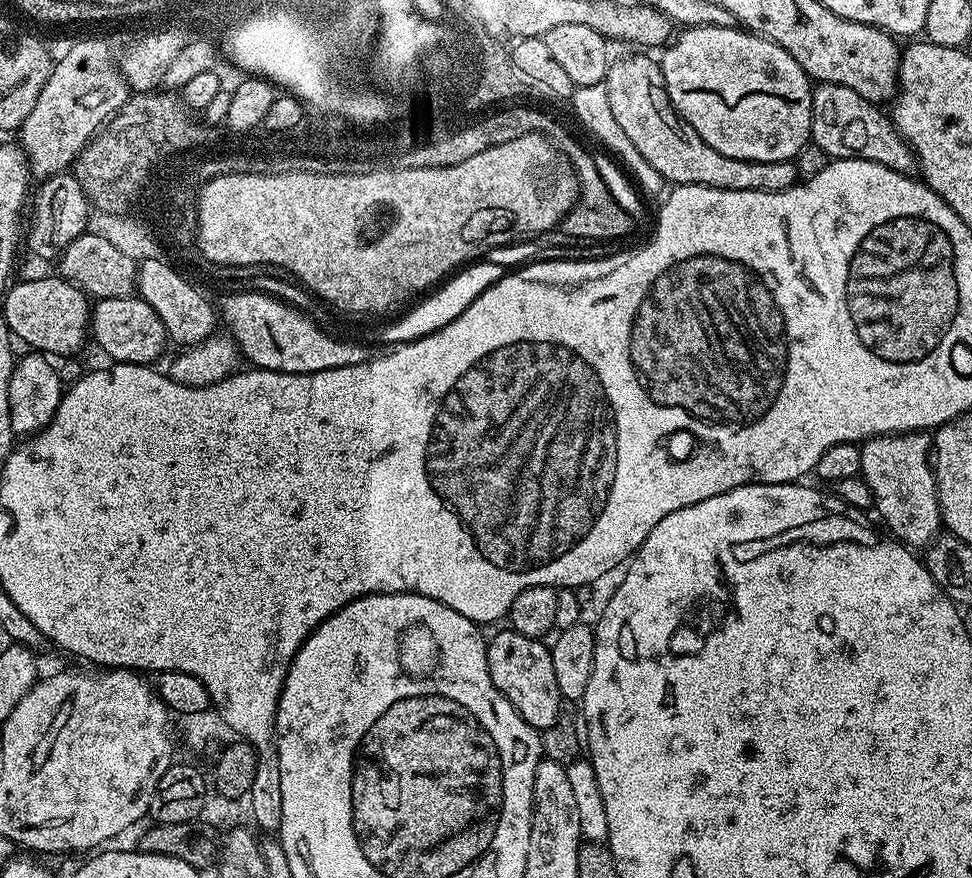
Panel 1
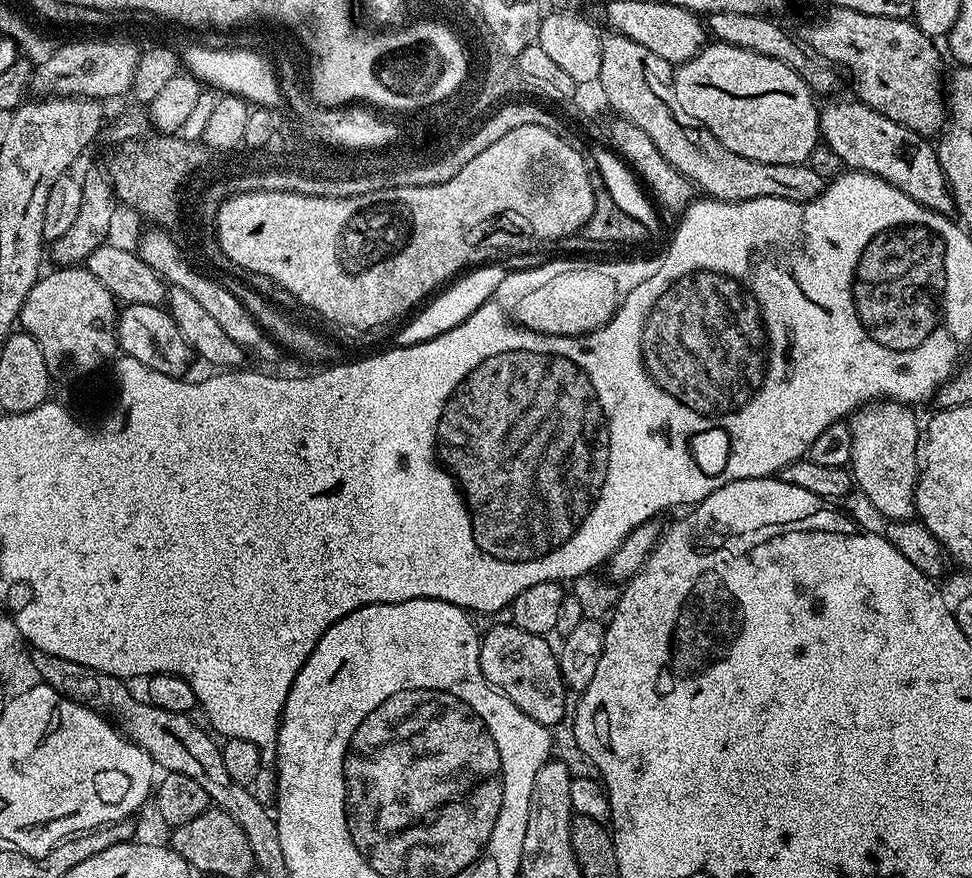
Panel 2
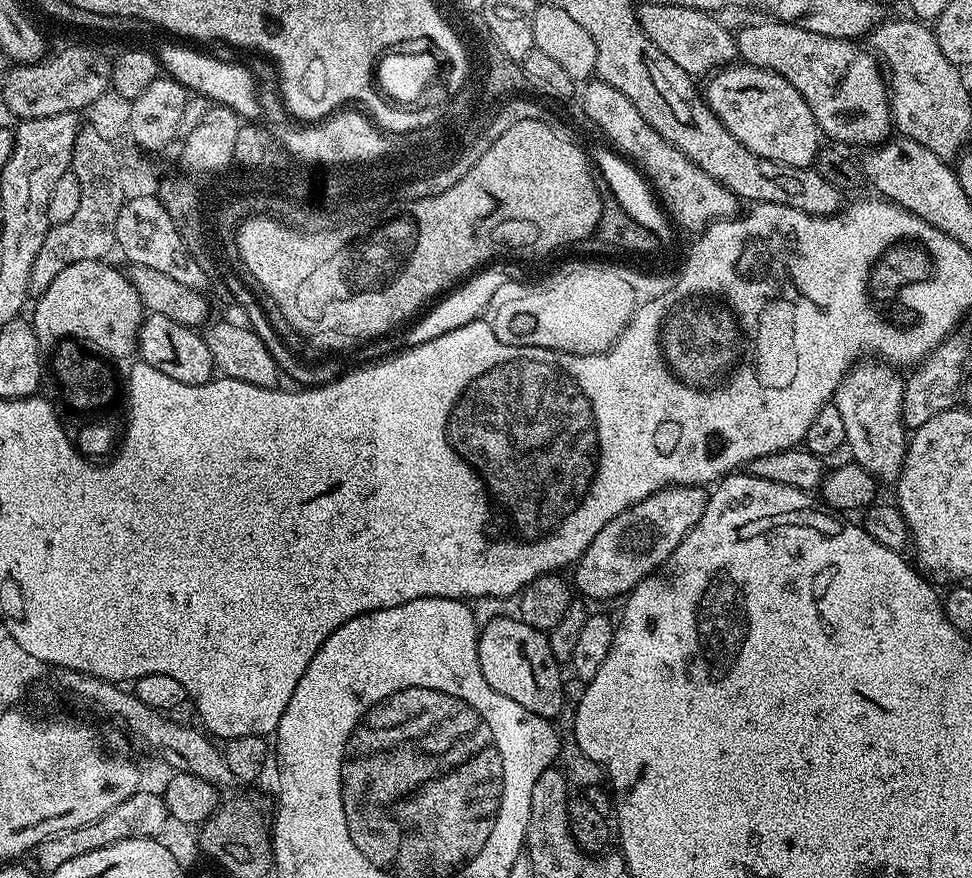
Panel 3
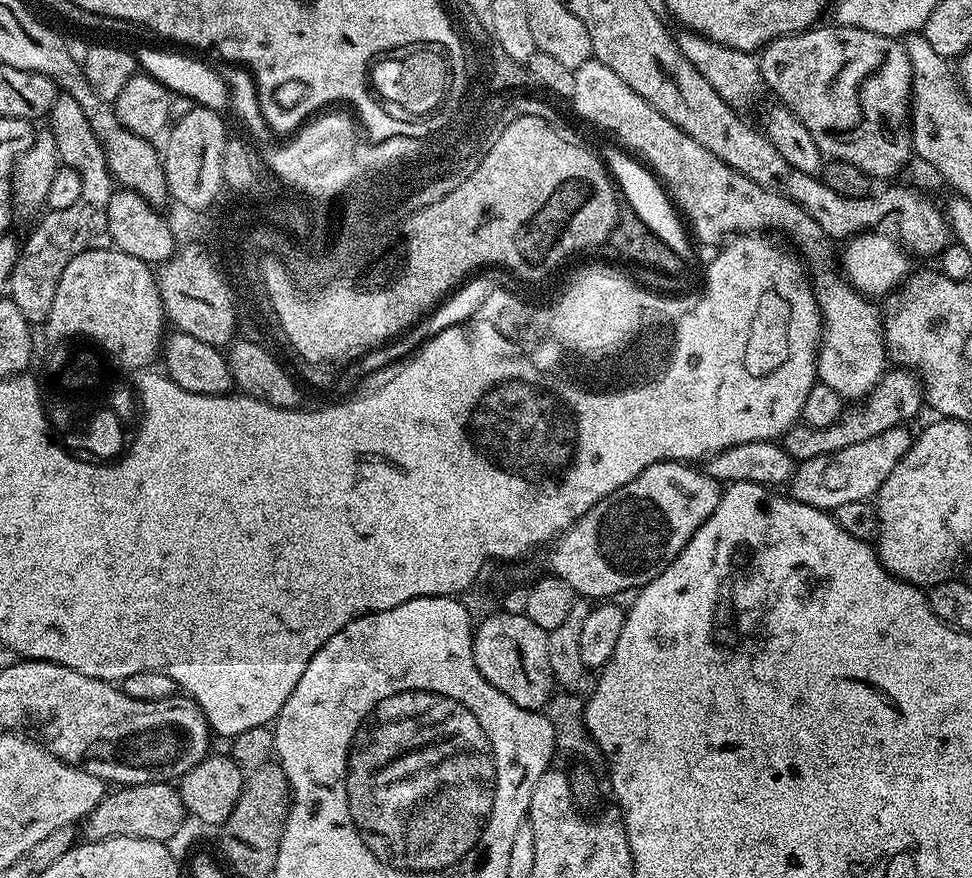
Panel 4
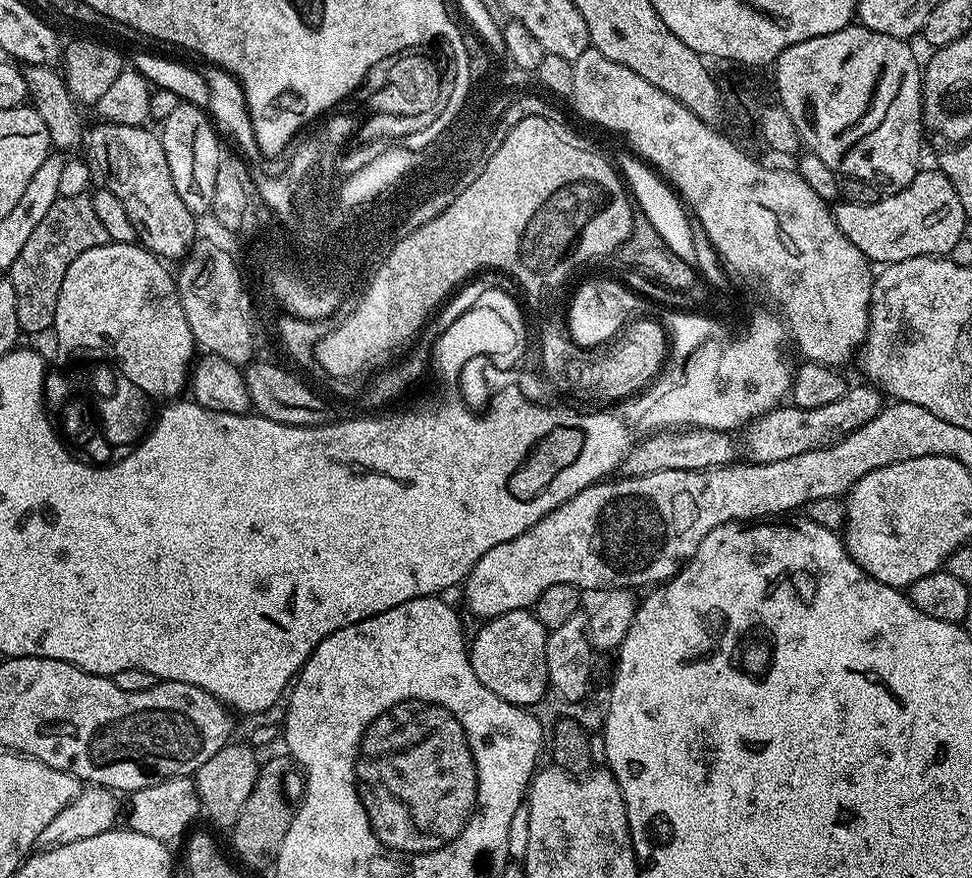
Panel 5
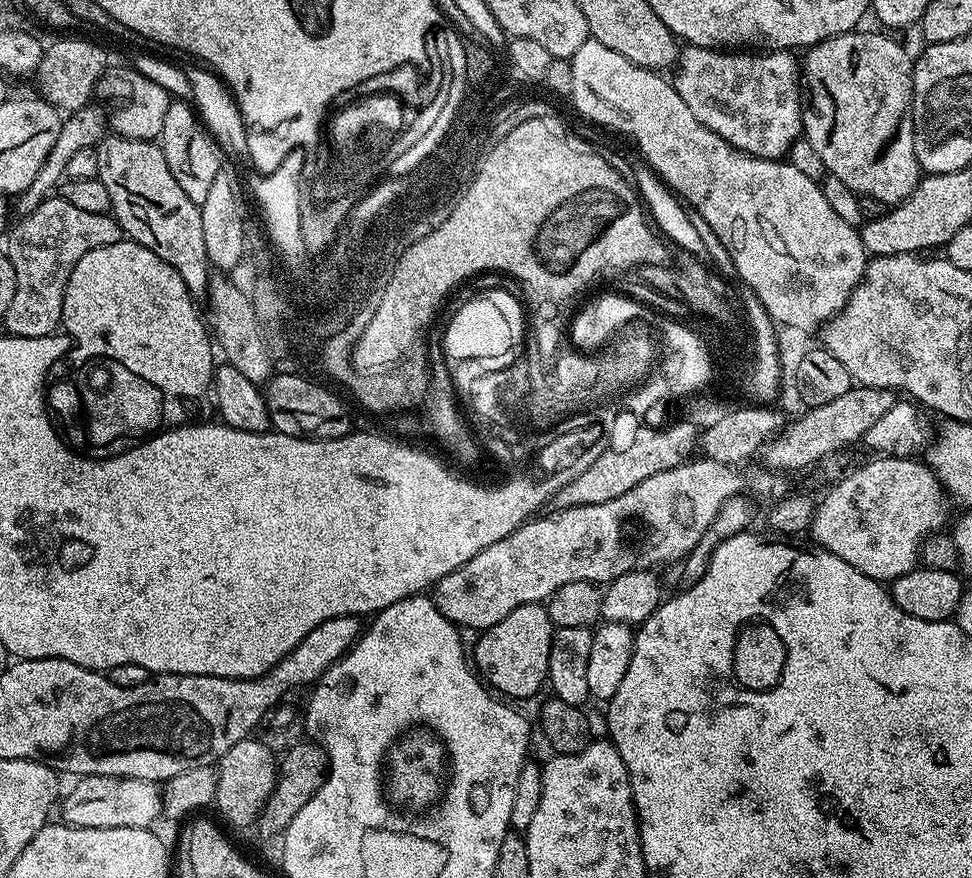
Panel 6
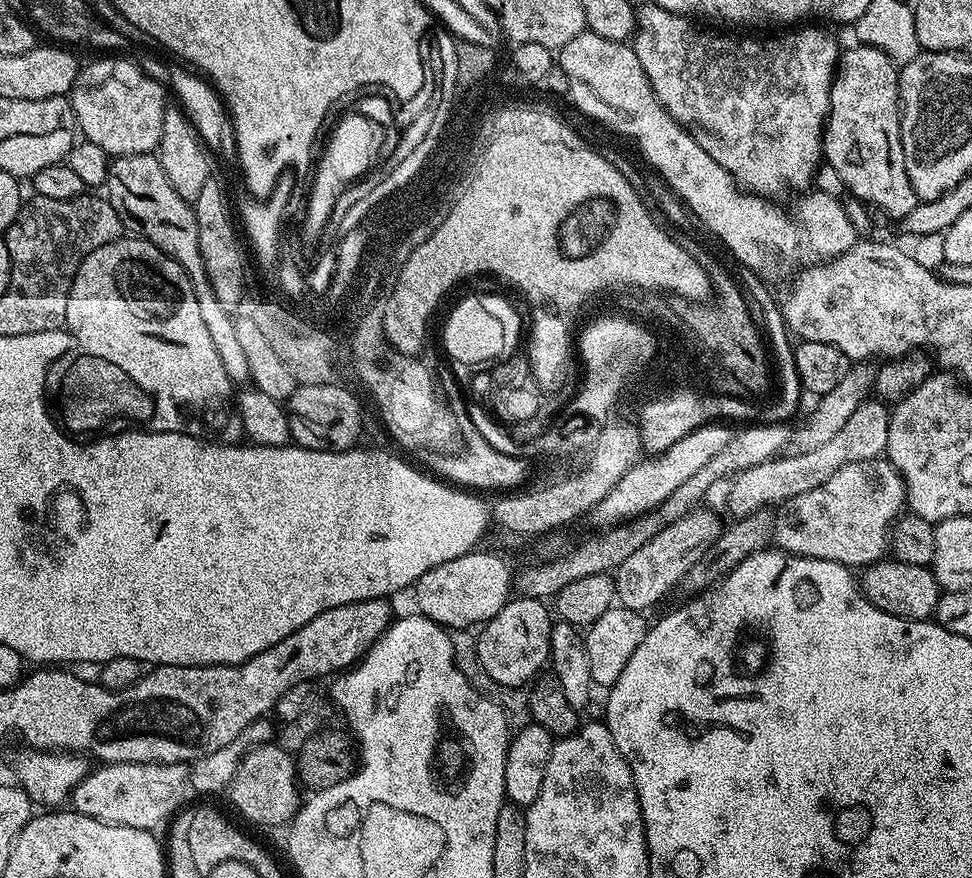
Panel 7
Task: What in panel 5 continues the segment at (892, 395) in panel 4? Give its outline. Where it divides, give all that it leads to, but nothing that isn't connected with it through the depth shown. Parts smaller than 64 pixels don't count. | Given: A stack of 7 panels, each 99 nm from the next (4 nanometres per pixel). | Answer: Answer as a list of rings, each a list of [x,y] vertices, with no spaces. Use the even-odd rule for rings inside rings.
[[[863,383],[858,385],[857,388],[849,387],[846,394],[842,398],[838,398],[838,402],[830,402],[826,406],[818,406],[817,408],[781,406],[770,410],[766,414],[762,414],[756,420],[751,420],[742,432],[742,435],[744,435],[742,448],[743,451],[744,448],[748,451],[747,459],[753,464],[783,462],[786,458],[794,458],[797,454],[806,454],[815,448],[825,447],[829,442],[835,441],[837,438],[854,430],[858,430],[862,426],[866,426],[866,422],[870,422],[870,418],[877,416],[881,408],[885,407],[886,400],[882,395],[881,389],[873,386],[871,383]]]

